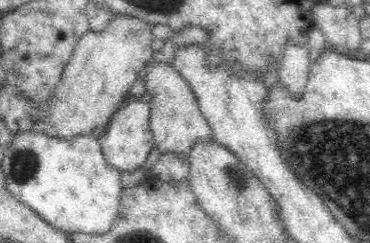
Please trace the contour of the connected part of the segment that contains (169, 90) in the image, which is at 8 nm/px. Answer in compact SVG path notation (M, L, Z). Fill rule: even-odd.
M152 58L142 66L138 76L145 76L147 88L145 93L153 96L152 101L148 103L151 106L149 126L156 148L160 154L164 152L181 154L185 163L189 164L189 156L194 144L213 140L212 127L202 115L193 90L171 64L154 63Z

